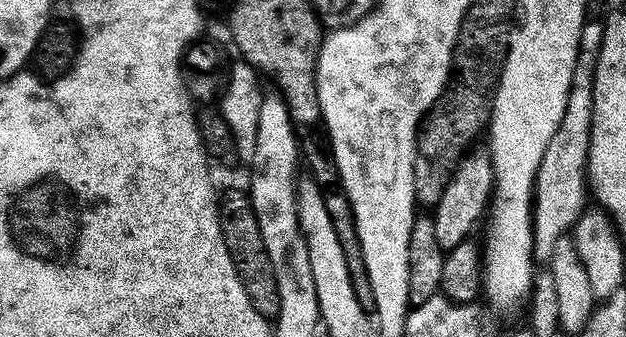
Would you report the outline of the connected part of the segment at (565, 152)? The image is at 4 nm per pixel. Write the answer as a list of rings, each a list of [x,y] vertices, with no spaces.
[[[587,22],[581,28],[577,65],[573,71],[565,113],[543,154],[543,162],[539,162],[533,183],[533,254],[541,262],[548,261],[553,255],[554,242],[572,229],[587,208],[585,196],[587,200],[589,139],[593,125],[593,75],[604,33],[600,23]]]

